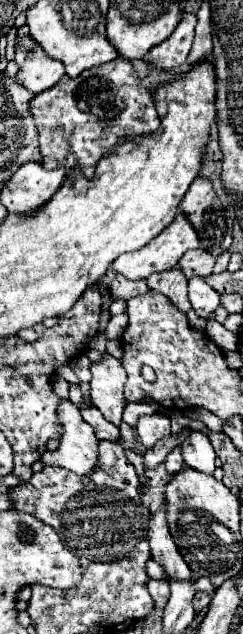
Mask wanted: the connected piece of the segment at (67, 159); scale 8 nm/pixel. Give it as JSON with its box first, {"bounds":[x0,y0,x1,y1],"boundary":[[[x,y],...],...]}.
{"bounds":[31,59,159,179],"boundary":[[[127,59],[87,69],[77,79],[63,75],[55,87],[33,97],[31,113],[39,131],[43,167],[55,169],[63,165],[71,173],[75,163],[79,163],[89,179],[95,173],[97,161],[123,143],[123,137],[153,133],[159,127],[151,91],[143,87]]]}

